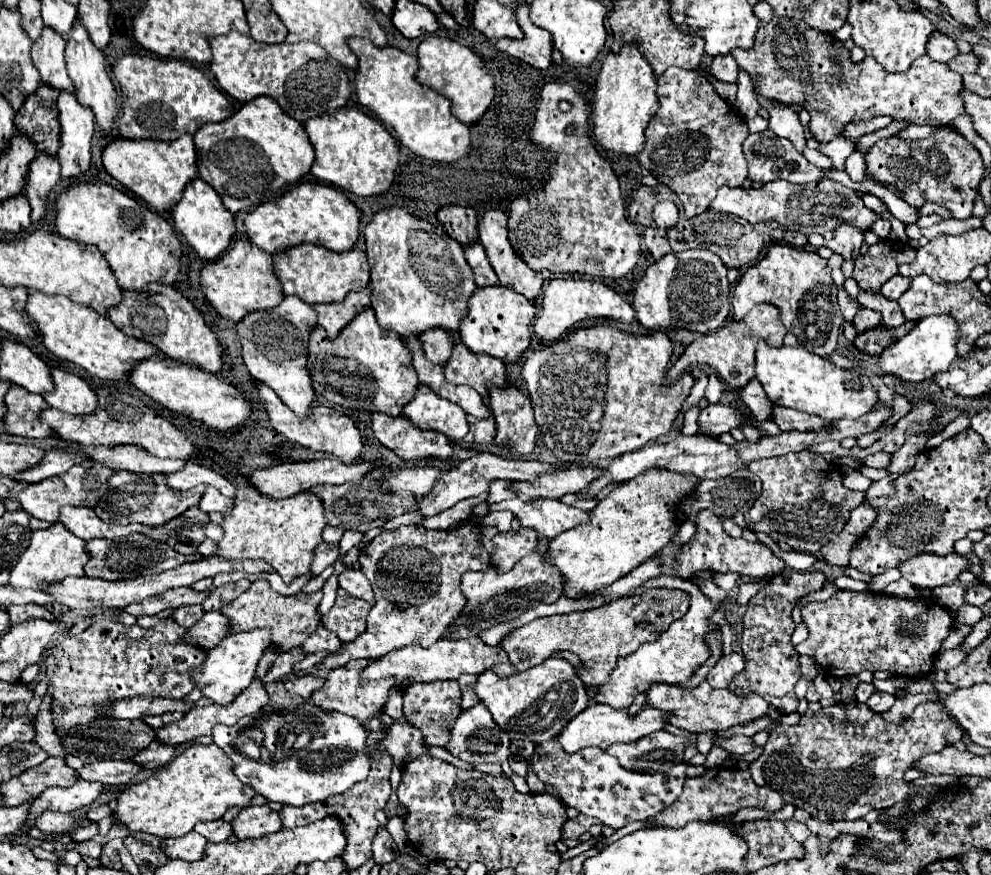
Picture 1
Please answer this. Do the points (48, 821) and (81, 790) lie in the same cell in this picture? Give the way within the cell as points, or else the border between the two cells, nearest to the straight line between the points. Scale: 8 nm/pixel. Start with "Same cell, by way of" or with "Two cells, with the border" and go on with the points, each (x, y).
Two cells, with the border (35, 825), (35, 820), (38, 819), (38, 817), (40, 817), (40, 815), (42, 815), (44, 811), (55, 811), (65, 814), (78, 813)

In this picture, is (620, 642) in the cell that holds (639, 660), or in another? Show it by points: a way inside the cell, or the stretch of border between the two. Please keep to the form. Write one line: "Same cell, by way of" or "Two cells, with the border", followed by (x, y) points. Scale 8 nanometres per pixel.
Two cells, with the border (612, 673), (613, 668), (616, 668), (619, 658), (631, 655), (634, 651), (638, 650), (640, 645), (657, 639)

